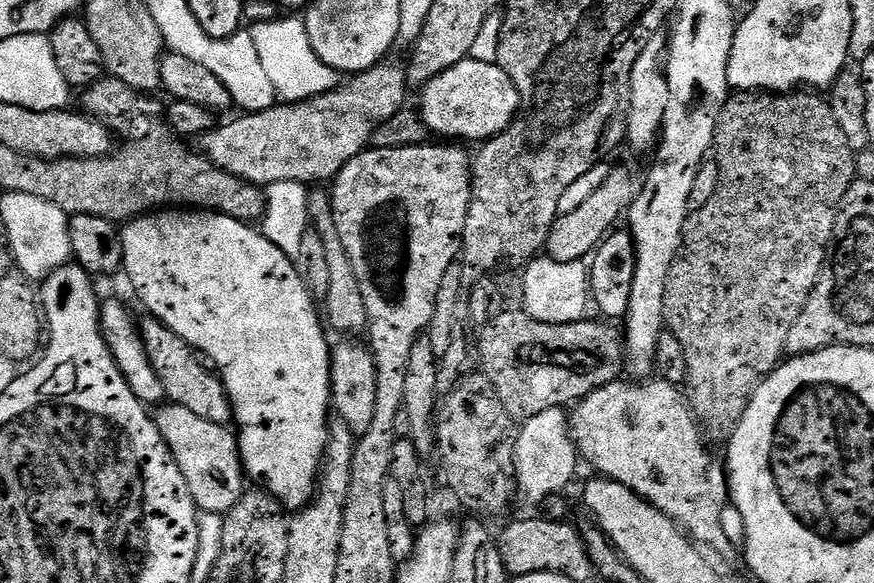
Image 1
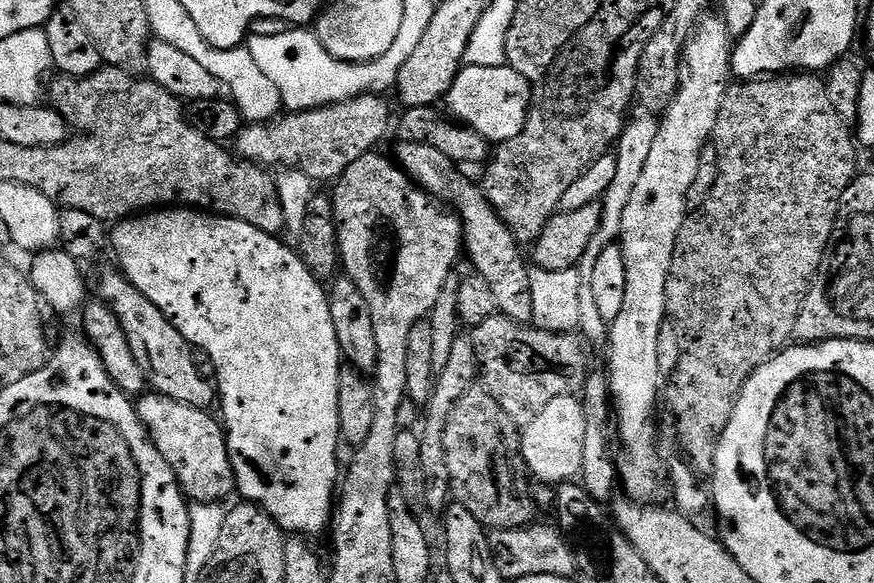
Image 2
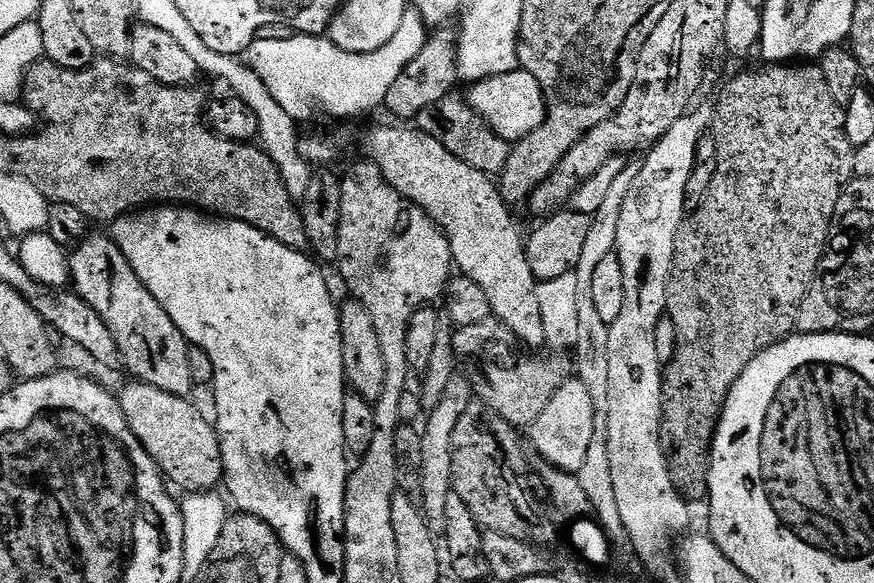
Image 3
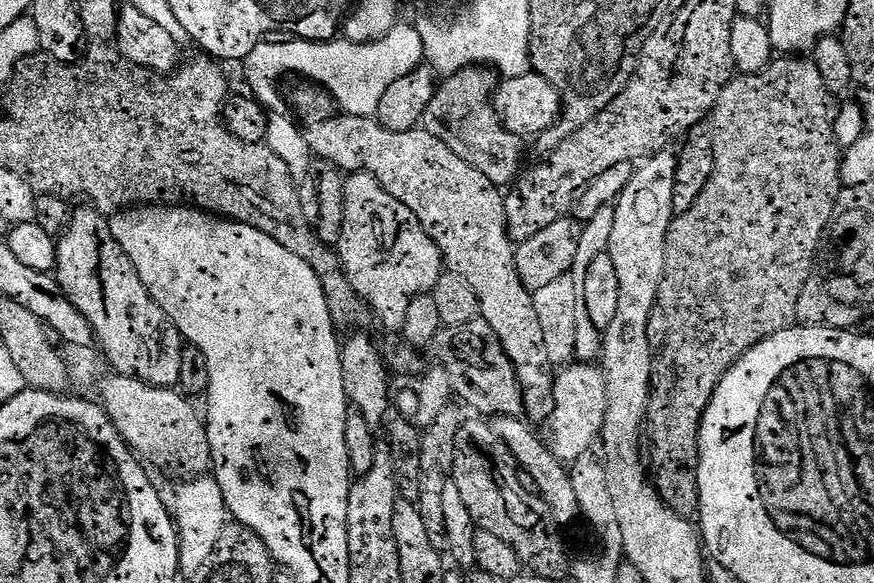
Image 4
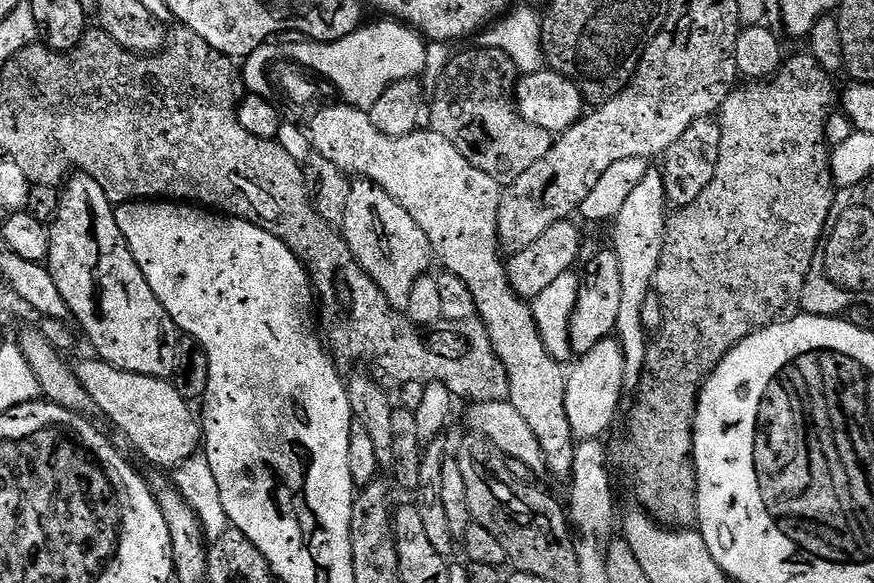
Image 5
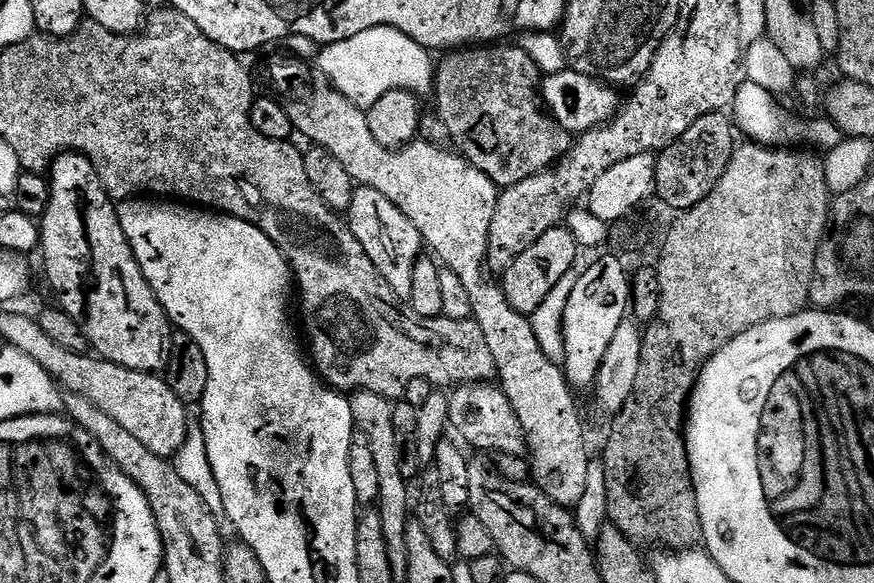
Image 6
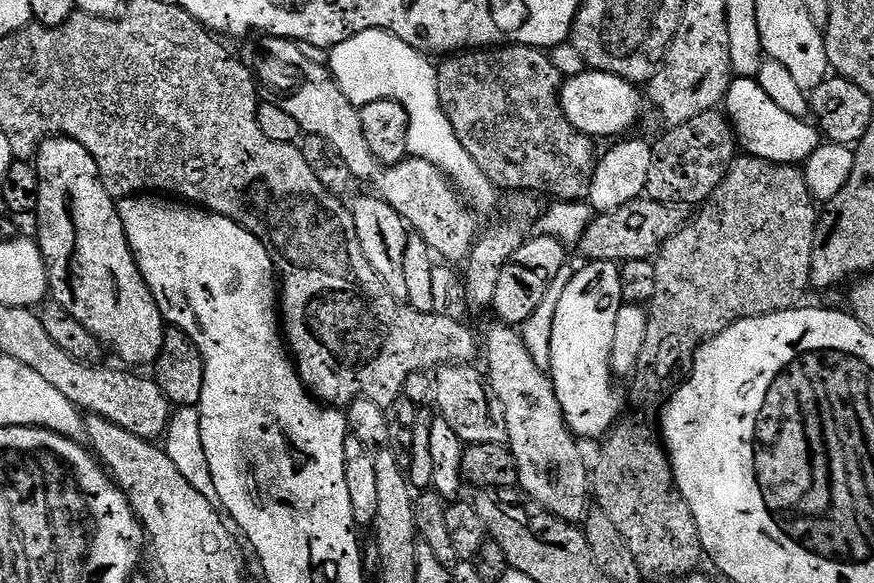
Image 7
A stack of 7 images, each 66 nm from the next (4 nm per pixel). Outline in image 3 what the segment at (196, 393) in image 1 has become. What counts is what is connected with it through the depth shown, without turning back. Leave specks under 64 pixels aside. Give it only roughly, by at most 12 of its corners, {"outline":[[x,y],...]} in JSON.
{"outline":[[111,235],[70,252],[141,384],[191,397],[189,342]]}

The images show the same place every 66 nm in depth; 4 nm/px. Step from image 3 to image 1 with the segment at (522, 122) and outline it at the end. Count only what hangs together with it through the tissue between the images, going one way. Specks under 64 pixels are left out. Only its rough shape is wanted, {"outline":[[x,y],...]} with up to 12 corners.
{"outline":[[471,58],[423,85],[429,133],[491,140],[520,95],[497,63]]}

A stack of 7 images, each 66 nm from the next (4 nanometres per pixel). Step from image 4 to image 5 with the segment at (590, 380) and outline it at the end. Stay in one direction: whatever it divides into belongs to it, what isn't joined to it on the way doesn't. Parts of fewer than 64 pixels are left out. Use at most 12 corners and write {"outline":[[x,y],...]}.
{"outline":[[600,340],[567,369],[566,418],[600,440],[626,393],[620,341]]}

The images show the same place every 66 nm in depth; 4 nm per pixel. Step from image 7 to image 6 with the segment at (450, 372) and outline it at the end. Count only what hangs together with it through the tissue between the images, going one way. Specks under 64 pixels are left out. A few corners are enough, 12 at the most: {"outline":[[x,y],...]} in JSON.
{"outline":[[493,383],[447,393],[451,431],[465,445],[524,456],[518,414]]}

